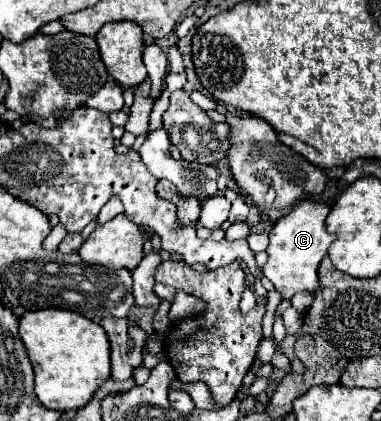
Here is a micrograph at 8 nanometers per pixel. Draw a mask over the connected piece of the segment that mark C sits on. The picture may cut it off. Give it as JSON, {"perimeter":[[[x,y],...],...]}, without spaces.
{"perimeter":[[[302,200],[288,214],[278,218],[272,224],[268,234],[270,244],[266,248],[268,262],[262,270],[266,270],[266,278],[274,284],[274,288],[284,296],[292,298],[298,292],[316,292],[318,288],[318,264],[326,256],[326,250],[336,240],[336,236],[326,230],[326,216],[330,214],[330,204]]]}

